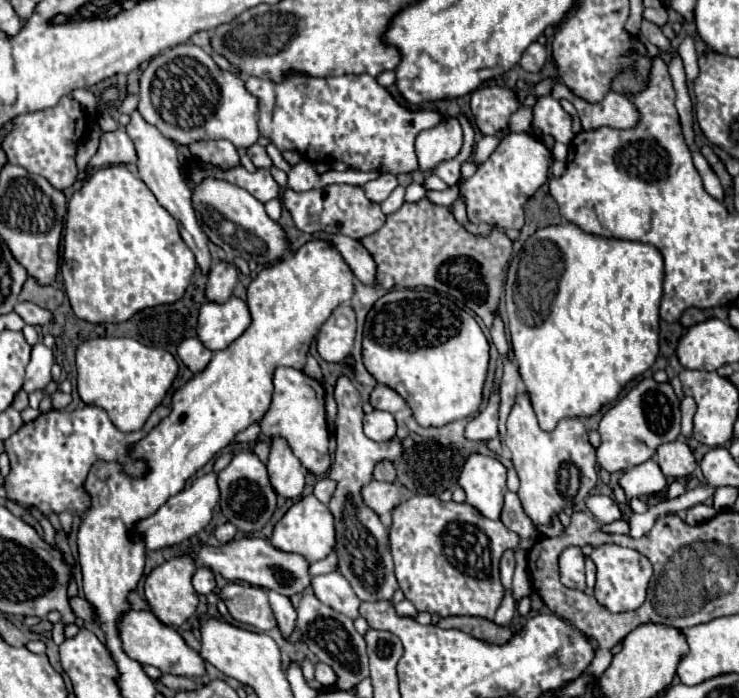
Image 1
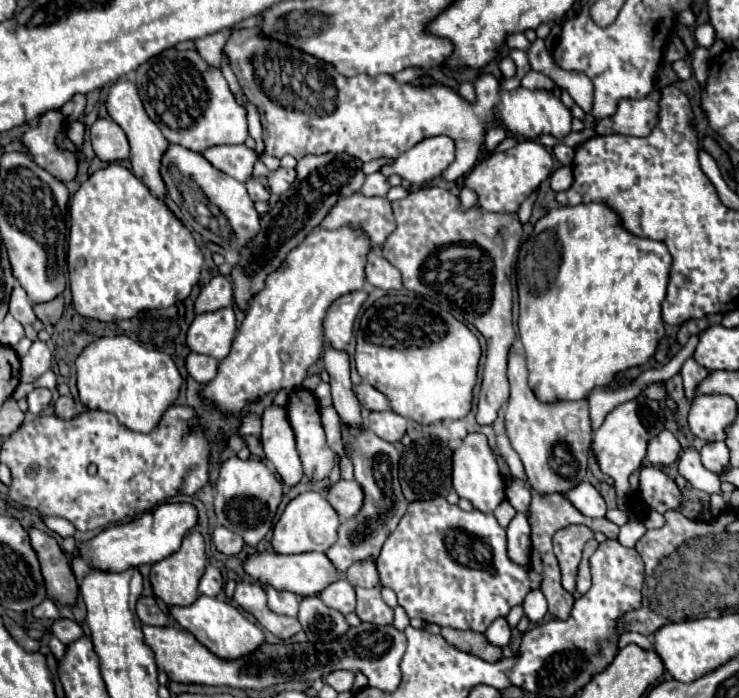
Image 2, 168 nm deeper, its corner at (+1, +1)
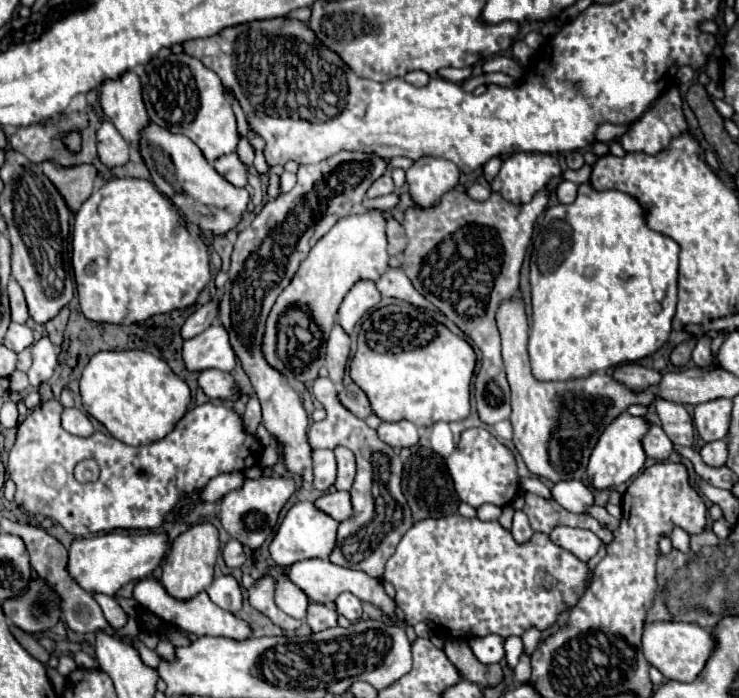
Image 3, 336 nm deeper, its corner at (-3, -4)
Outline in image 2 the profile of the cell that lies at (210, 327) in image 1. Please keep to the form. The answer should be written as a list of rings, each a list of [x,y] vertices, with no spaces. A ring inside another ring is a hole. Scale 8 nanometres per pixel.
[[[222,308],[216,312],[198,314],[188,330],[188,346],[192,352],[200,352],[222,360],[228,356],[232,340],[236,336],[234,308]]]

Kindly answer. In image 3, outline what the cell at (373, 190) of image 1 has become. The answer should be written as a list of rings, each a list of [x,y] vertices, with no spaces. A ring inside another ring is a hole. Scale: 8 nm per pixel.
[[[386,171],[380,179],[376,179],[376,181],[370,185],[366,197],[380,197],[380,195],[388,195],[388,193],[392,193],[392,191],[394,191],[394,183],[392,183],[390,173]]]

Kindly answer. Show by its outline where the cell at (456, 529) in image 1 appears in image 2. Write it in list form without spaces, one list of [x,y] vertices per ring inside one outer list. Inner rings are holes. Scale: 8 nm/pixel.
[[[446,498],[416,500],[408,504],[398,528],[382,546],[378,556],[378,574],[382,586],[396,592],[398,604],[408,612],[410,618],[422,618],[424,622],[438,626],[476,632],[486,632],[496,618],[508,616],[512,606],[522,604],[528,590],[540,586],[540,576],[536,572],[526,572],[526,568],[510,562],[506,554],[506,534],[496,522],[494,514],[484,514],[478,510],[464,512],[456,504],[446,502]]]

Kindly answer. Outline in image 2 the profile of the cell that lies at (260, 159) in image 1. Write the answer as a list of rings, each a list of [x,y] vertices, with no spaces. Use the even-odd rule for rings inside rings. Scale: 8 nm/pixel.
[[[246,144],[238,146],[212,146],[202,152],[202,156],[220,172],[244,182],[252,174],[252,166],[258,160],[256,152]]]

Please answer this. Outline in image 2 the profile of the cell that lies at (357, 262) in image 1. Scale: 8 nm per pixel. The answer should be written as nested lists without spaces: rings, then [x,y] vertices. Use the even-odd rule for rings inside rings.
[[[370,250],[368,258],[366,258],[366,282],[376,288],[382,288],[382,290],[400,290],[402,288],[400,272],[374,250]]]

